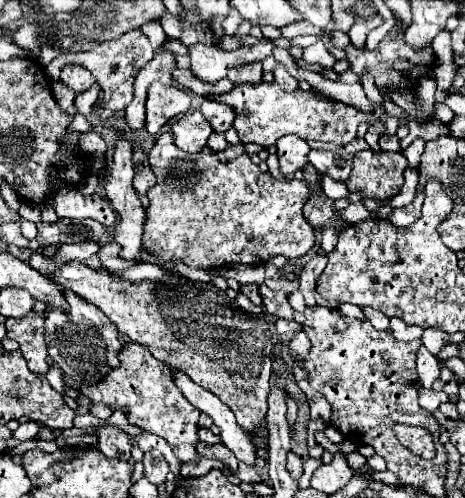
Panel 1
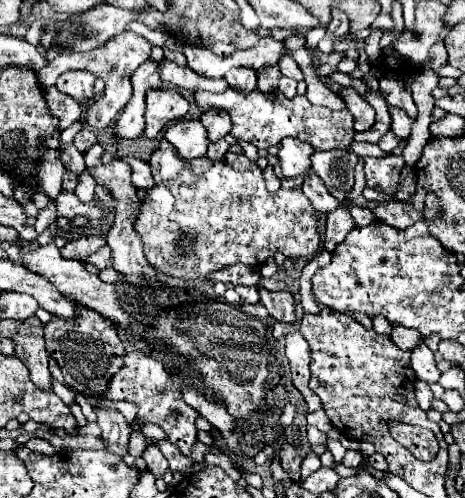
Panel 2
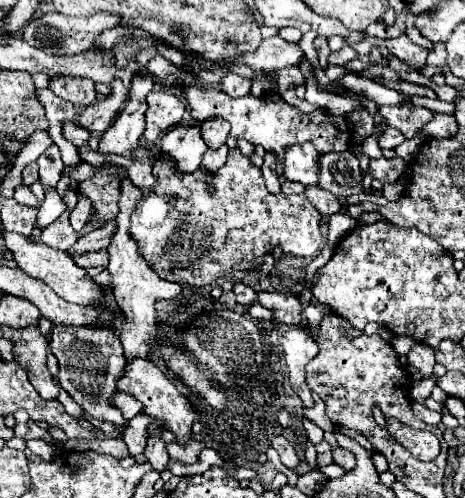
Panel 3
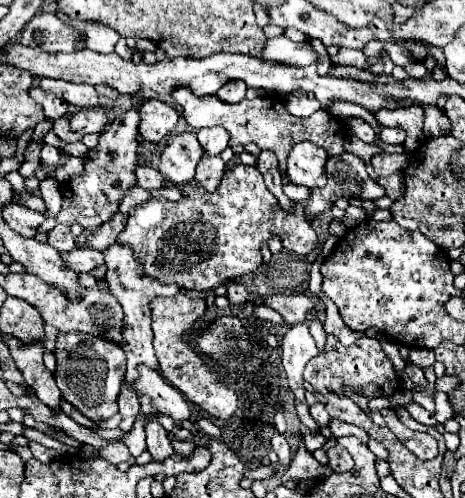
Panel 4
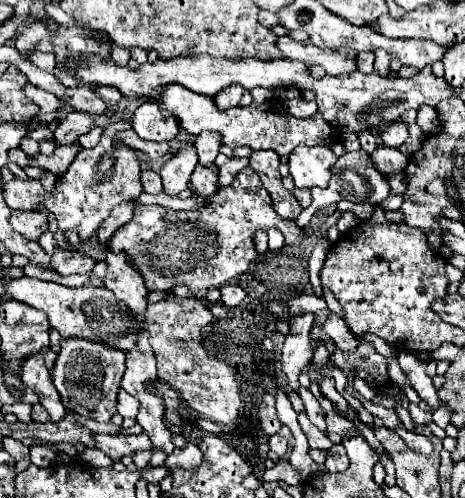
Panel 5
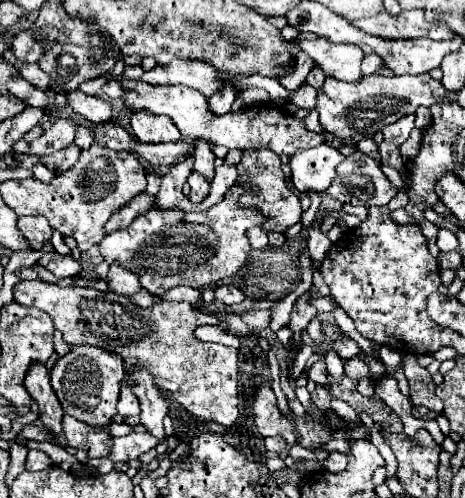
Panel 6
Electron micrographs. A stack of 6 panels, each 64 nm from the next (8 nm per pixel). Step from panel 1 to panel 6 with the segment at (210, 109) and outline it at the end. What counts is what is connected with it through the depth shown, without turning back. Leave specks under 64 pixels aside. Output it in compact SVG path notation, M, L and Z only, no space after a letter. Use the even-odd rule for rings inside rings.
M196 140L194 142L194 170L200 172L202 176L206 176L208 180L214 178L214 152L208 144L208 140Z

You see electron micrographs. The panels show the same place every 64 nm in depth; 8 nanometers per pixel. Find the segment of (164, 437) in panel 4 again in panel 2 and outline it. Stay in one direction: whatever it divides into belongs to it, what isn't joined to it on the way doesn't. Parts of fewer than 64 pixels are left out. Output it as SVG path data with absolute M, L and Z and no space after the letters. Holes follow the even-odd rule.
M148 446L142 454L142 458L146 460L146 470L152 472L156 478L162 478L164 472L168 470L168 460L162 456L162 452L156 446Z

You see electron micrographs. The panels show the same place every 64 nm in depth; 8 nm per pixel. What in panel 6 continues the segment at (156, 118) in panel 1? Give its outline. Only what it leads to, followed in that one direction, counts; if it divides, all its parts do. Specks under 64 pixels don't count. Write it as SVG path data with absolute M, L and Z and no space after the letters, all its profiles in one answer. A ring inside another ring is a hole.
M140 110L132 114L132 132L140 142L178 142L180 140L180 130L168 116L156 116L152 112Z

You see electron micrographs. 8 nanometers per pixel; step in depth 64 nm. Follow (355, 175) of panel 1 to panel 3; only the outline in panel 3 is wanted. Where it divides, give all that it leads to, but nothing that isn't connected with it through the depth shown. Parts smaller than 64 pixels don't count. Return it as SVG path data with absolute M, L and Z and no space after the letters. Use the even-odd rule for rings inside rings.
M394 156L394 158L370 160L368 172L372 174L372 178L380 180L382 184L396 184L404 168L406 168L406 162L400 156Z

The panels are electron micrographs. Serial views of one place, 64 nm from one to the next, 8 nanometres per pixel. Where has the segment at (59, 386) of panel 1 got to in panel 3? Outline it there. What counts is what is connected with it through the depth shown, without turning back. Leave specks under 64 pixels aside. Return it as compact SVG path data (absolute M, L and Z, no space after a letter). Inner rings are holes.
M60 388L60 394L58 394L58 400L64 404L64 408L68 410L68 414L72 414L74 418L80 418L82 416L82 408L78 406L78 402L64 390L64 388Z

